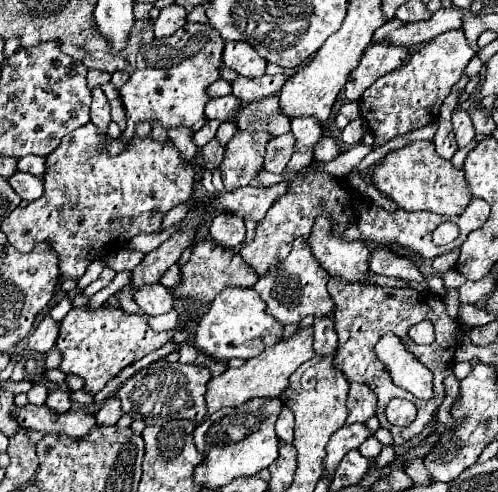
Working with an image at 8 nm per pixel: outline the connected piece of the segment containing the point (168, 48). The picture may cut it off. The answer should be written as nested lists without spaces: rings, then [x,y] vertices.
[[[187,22],[179,32],[167,38],[155,38],[145,44],[137,54],[137,70],[121,88],[121,100],[127,116],[127,128],[121,134],[121,140],[129,142],[135,136],[135,128],[141,122],[161,124],[163,128],[187,126],[191,128],[205,114],[205,104],[211,100],[207,94],[209,84],[221,78],[221,54],[223,40],[217,30],[209,24],[191,24]]]

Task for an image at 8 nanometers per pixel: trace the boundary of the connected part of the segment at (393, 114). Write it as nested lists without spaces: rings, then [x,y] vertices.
[[[461,28],[449,30],[417,48],[417,52],[413,52],[403,66],[373,82],[373,86],[367,88],[359,100],[361,118],[367,122],[369,130],[375,136],[373,148],[387,144],[395,136],[403,136],[411,130],[437,122],[443,100],[461,80],[463,70],[473,56],[475,50],[469,46],[465,32]]]

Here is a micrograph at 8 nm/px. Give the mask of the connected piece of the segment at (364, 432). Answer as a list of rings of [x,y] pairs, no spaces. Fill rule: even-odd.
[[[349,424],[349,426],[339,428],[339,430],[331,436],[331,440],[329,440],[327,448],[325,448],[325,450],[327,450],[327,456],[325,456],[323,474],[325,474],[325,476],[331,476],[331,474],[335,472],[335,468],[337,468],[337,464],[341,462],[341,458],[343,458],[349,450],[359,448],[361,442],[363,442],[367,436],[371,436],[371,434],[369,434],[369,430],[365,428],[365,424]]]

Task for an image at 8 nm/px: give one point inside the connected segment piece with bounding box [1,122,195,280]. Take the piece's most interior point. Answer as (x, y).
(91, 200)

